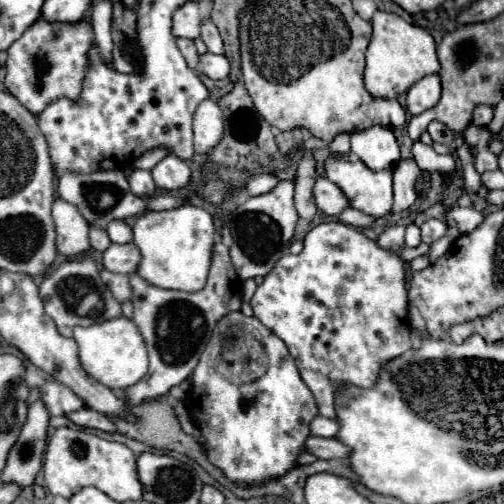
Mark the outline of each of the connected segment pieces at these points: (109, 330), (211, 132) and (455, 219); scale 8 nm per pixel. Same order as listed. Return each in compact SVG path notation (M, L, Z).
M123 314L117 320L103 320L89 328L75 328L75 342L79 346L79 360L89 376L111 390L123 390L139 382L147 372L147 348L143 336L131 318Z
M211 98L203 100L193 114L193 144L197 154L211 152L223 138L223 112Z
M453 206L453 208L447 210L447 220L445 222L449 226L457 226L461 230L461 234L469 234L483 222L483 214L473 210L473 208Z

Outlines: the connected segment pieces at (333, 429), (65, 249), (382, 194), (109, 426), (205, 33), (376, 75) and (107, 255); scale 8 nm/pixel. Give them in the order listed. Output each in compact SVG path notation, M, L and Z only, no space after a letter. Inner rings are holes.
M315 416L311 422L311 434L313 436L323 436L323 438L333 438L339 430L339 424L331 418L325 416Z
M57 198L53 202L53 220L57 228L57 250L63 256L79 256L85 254L89 244L89 224L73 204Z
M335 154L325 160L325 174L331 182L335 182L347 194L353 208L357 208L365 214L371 214L375 218L381 218L391 210L391 206L393 206L393 172L391 170L373 172L361 160L351 162L351 160L345 160L343 156Z
M83 408L79 412L69 412L65 414L73 424L81 428L93 428L93 430L103 430L103 432L115 432L115 424L101 412L95 412L91 408Z
M203 20L201 38L203 38L203 42L207 44L209 52L213 52L213 54L223 54L223 40L221 40L221 36L219 36L219 32L217 32L217 26L215 26L213 22Z
M375 10L373 18L373 34L367 48L367 68L365 68L365 88L375 98L397 98L399 94L405 94L417 80L421 80L427 74L439 72L439 60L435 54L435 40L433 36L415 26L405 22L397 14Z
M129 242L129 244L111 244L103 252L103 266L111 272L131 274L131 272L137 270L139 262L141 262L141 252L133 242Z

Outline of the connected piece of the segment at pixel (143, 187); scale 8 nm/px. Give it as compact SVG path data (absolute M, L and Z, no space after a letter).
M133 170L133 174L129 176L129 186L131 186L131 192L141 198L149 198L157 192L157 186L149 170Z

